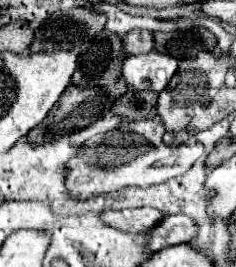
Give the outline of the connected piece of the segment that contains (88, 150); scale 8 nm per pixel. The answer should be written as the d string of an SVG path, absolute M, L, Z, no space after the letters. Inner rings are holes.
M139 120L139 122L123 122L117 130L105 132L103 134L103 146L95 148L93 144L85 142L77 154L69 160L69 172L65 174L65 184L67 184L67 192L77 198L77 200L87 200L91 196L99 196L99 194L109 194L109 192L117 192L121 188L127 186L139 186L139 188L149 188L155 184L161 184L169 178L181 176L185 174L193 162L197 158L201 158L203 154L203 146L201 144L181 144L181 146L165 146L161 136L163 136L163 126L157 120Z

